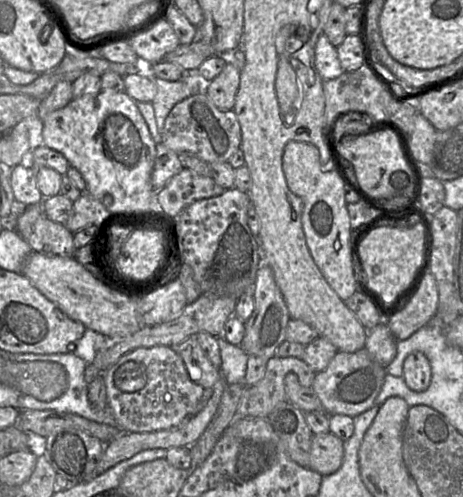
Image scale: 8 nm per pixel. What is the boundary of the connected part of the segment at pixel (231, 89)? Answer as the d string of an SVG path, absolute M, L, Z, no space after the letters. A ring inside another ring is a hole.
M229 61L211 82L207 83L205 94L221 110L232 110L240 83L240 71Z

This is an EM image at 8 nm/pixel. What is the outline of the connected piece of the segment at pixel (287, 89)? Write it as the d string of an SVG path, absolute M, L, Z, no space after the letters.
M287 25L277 35L276 49L278 53L278 65L276 71L275 91L282 117L291 110L292 104L298 96L298 80L295 71L288 63L288 54L285 52L284 42L290 35L295 35L297 25Z

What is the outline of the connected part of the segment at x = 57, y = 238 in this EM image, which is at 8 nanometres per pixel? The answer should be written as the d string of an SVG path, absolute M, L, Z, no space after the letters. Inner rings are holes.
M37 207L24 210L15 219L16 232L33 251L47 256L73 257L73 234L64 225L40 216Z

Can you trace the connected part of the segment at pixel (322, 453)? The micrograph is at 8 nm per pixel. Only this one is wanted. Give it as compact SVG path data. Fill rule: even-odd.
M330 431L314 434L310 449L310 469L322 476L335 473L342 465L343 442Z

